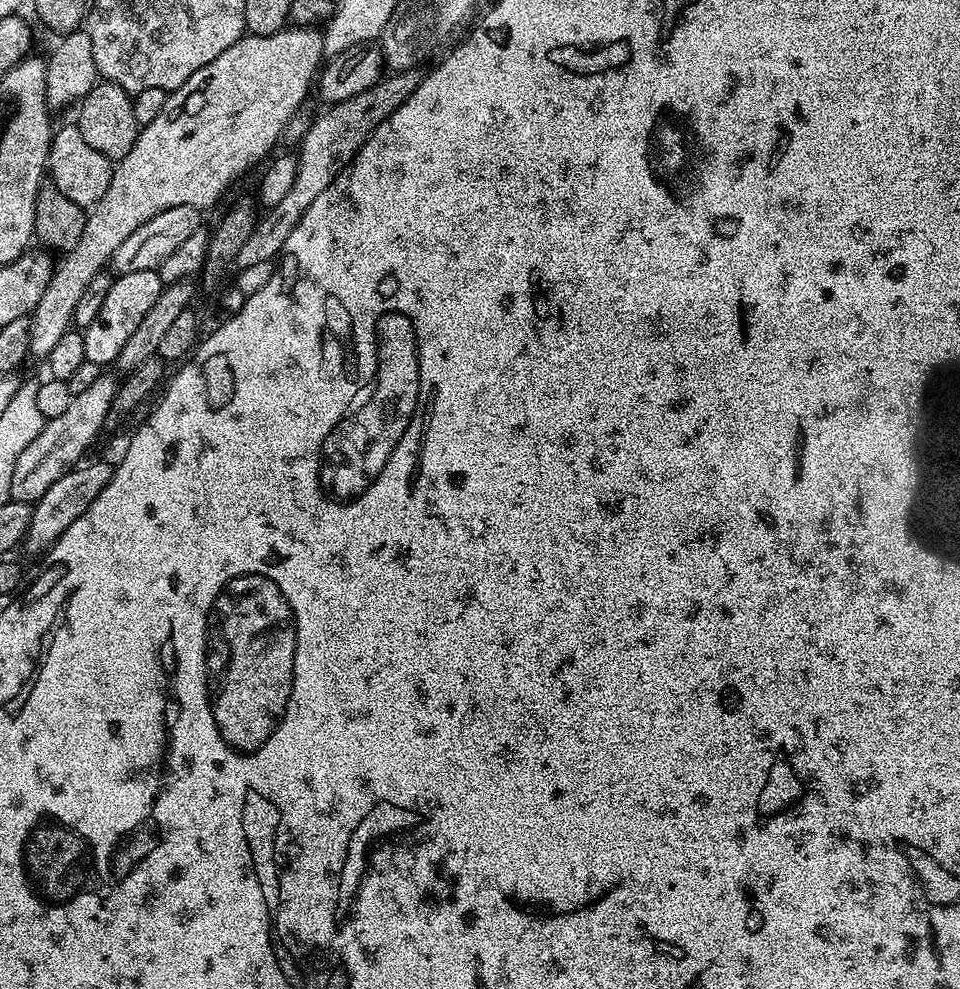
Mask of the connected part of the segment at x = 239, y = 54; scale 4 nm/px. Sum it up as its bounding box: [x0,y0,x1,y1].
[29,27,324,358]

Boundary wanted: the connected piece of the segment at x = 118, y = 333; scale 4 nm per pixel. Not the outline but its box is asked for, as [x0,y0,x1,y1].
[83,270,164,366]

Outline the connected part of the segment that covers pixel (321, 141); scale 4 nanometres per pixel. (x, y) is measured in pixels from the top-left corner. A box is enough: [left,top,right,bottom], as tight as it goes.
[234,67,422,269]

